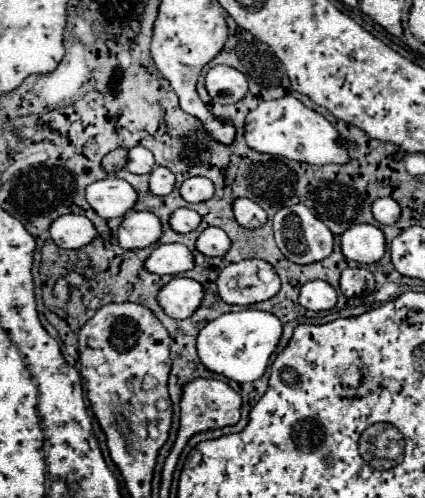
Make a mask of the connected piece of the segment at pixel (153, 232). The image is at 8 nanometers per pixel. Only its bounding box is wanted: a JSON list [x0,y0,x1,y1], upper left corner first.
[118,212,162,250]

